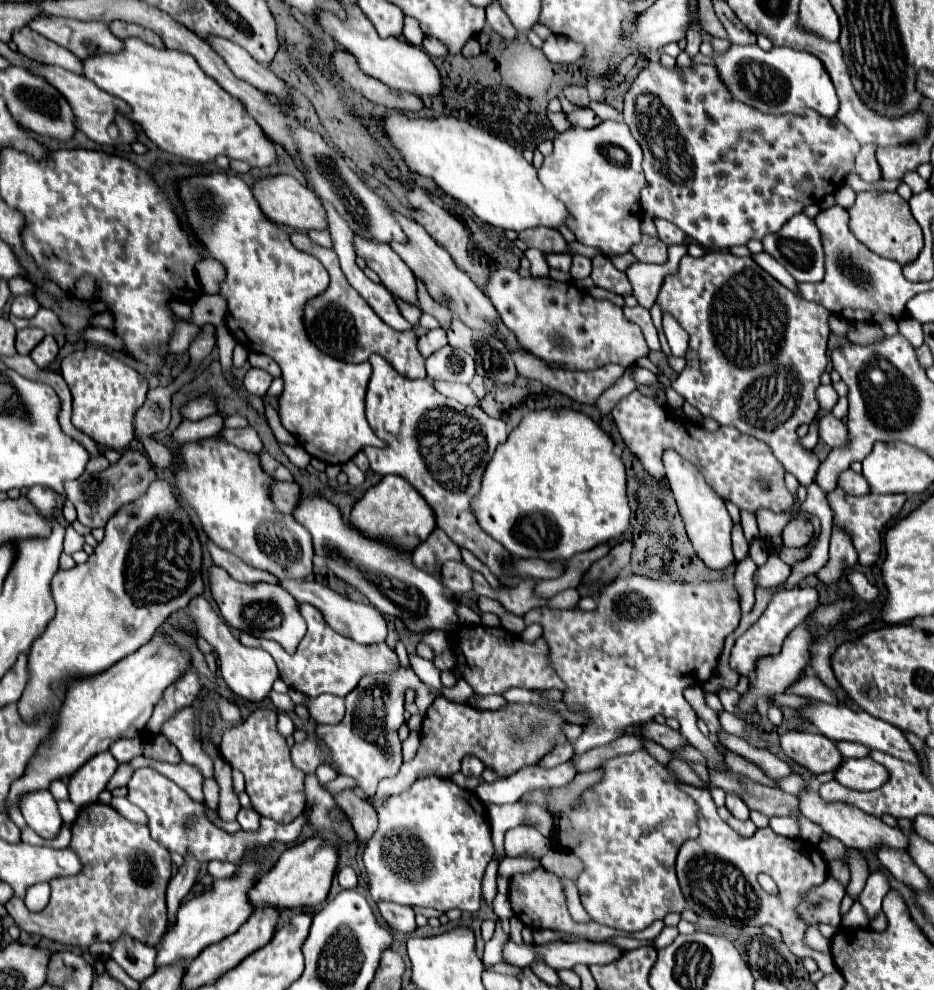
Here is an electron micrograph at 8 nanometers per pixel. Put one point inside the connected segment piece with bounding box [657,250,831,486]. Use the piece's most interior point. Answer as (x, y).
(756, 351)

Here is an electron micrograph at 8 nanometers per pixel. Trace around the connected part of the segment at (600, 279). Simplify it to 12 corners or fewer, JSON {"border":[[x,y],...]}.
{"border":[[605,256],[593,258],[591,278],[599,288],[631,294],[625,272]]}

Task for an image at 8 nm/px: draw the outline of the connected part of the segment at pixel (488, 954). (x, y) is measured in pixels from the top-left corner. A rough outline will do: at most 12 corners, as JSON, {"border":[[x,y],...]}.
{"border":[[499,919],[492,939],[485,943],[482,962],[491,967],[502,961],[509,939]]}

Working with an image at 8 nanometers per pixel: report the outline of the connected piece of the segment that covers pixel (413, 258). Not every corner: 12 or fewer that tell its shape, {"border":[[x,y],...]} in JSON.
{"border":[[397,214],[391,244],[431,296],[449,292],[459,320],[485,332],[497,310],[421,224]]}

